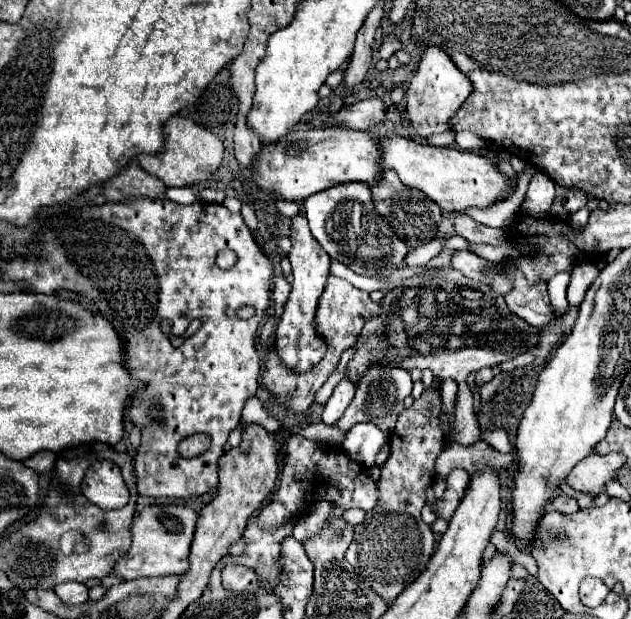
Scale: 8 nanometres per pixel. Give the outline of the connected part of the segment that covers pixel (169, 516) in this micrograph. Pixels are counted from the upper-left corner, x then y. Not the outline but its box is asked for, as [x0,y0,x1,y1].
[113,505,197,579]

